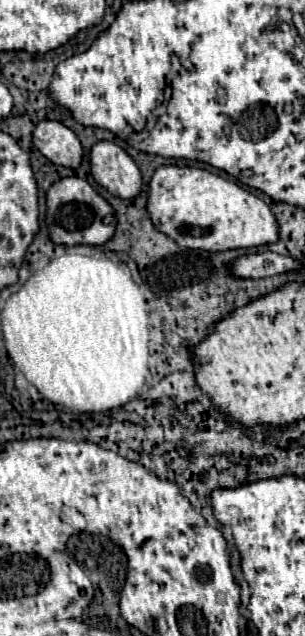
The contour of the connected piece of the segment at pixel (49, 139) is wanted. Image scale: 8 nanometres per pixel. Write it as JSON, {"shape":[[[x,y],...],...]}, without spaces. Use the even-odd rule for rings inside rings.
{"shape":[[[43,120],[35,126],[33,146],[57,166],[77,168],[83,158],[83,148],[75,132],[55,120]]]}

